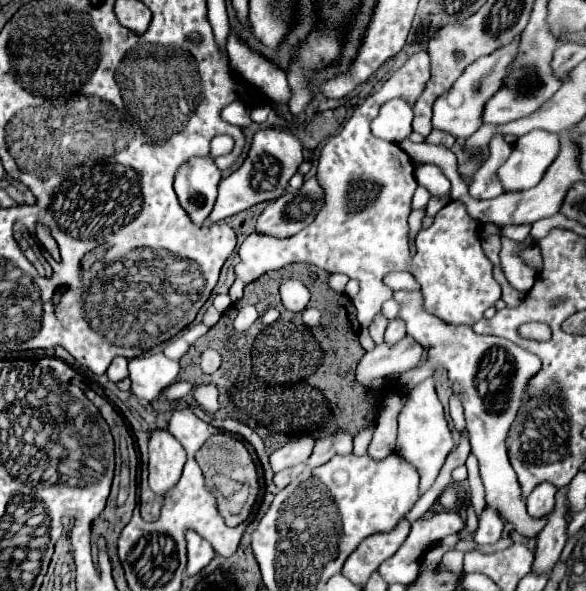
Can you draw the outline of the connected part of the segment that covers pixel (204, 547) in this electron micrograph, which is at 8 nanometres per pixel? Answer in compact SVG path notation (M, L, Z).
M187 531L185 539L187 539L187 557L189 557L187 573L193 575L193 573L197 573L197 569L205 567L205 565L215 557L215 551L213 551L211 543L205 541L205 539L203 539L199 533L195 533L195 531Z

